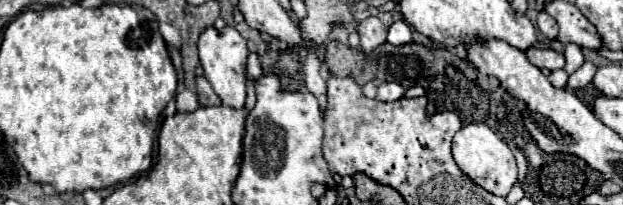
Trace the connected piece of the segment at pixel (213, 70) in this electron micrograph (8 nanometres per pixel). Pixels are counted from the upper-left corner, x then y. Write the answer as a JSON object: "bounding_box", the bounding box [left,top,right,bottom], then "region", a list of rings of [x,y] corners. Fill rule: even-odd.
{"bounding_box":[198,27,248,109],"region":[[[224,27],[224,29],[206,29],[200,35],[198,41],[198,51],[200,51],[200,63],[204,67],[204,77],[210,81],[218,97],[222,99],[224,105],[232,109],[242,109],[246,101],[246,57],[248,57],[248,47],[244,37],[234,29],[234,27]]]}

